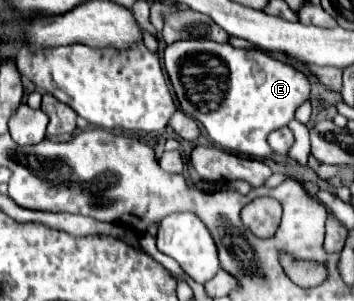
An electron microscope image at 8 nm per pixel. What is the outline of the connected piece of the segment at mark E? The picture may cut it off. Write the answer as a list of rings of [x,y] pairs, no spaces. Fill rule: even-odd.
[[[180,40],[166,46],[164,66],[180,108],[188,116],[198,118],[220,148],[252,158],[270,158],[274,154],[266,136],[286,126],[294,118],[296,108],[308,100],[310,94],[310,82],[302,72],[258,48],[234,48],[212,40]],[[256,94],[258,100],[252,100]]]

